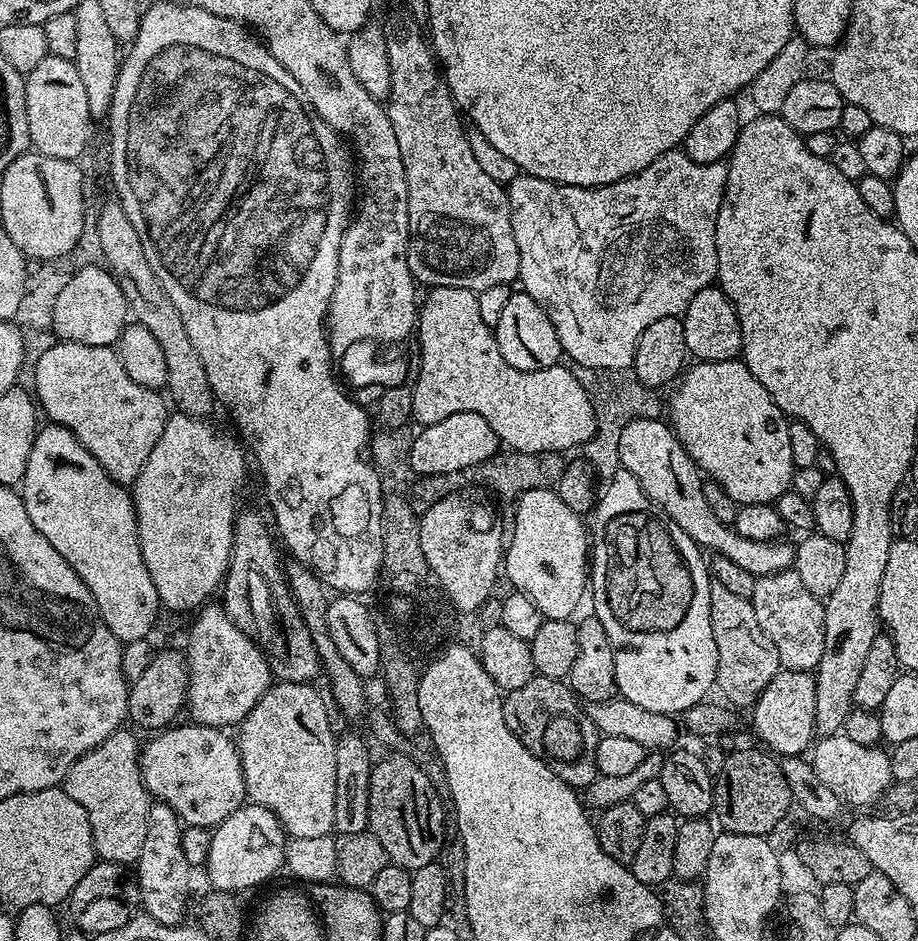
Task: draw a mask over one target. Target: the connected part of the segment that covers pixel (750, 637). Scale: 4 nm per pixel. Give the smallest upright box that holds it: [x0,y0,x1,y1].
[710,580,782,710]

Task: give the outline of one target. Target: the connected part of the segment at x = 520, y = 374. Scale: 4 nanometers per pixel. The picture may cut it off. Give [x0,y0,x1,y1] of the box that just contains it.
[411,286,596,454]

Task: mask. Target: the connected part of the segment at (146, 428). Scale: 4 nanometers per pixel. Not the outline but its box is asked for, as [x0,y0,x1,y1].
[34,342,170,486]

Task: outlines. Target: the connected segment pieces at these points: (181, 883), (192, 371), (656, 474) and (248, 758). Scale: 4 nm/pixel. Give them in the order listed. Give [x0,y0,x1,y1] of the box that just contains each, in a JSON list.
[[134,802,194,925],[94,198,216,417],[618,418,796,578],[235,683,337,840]]

